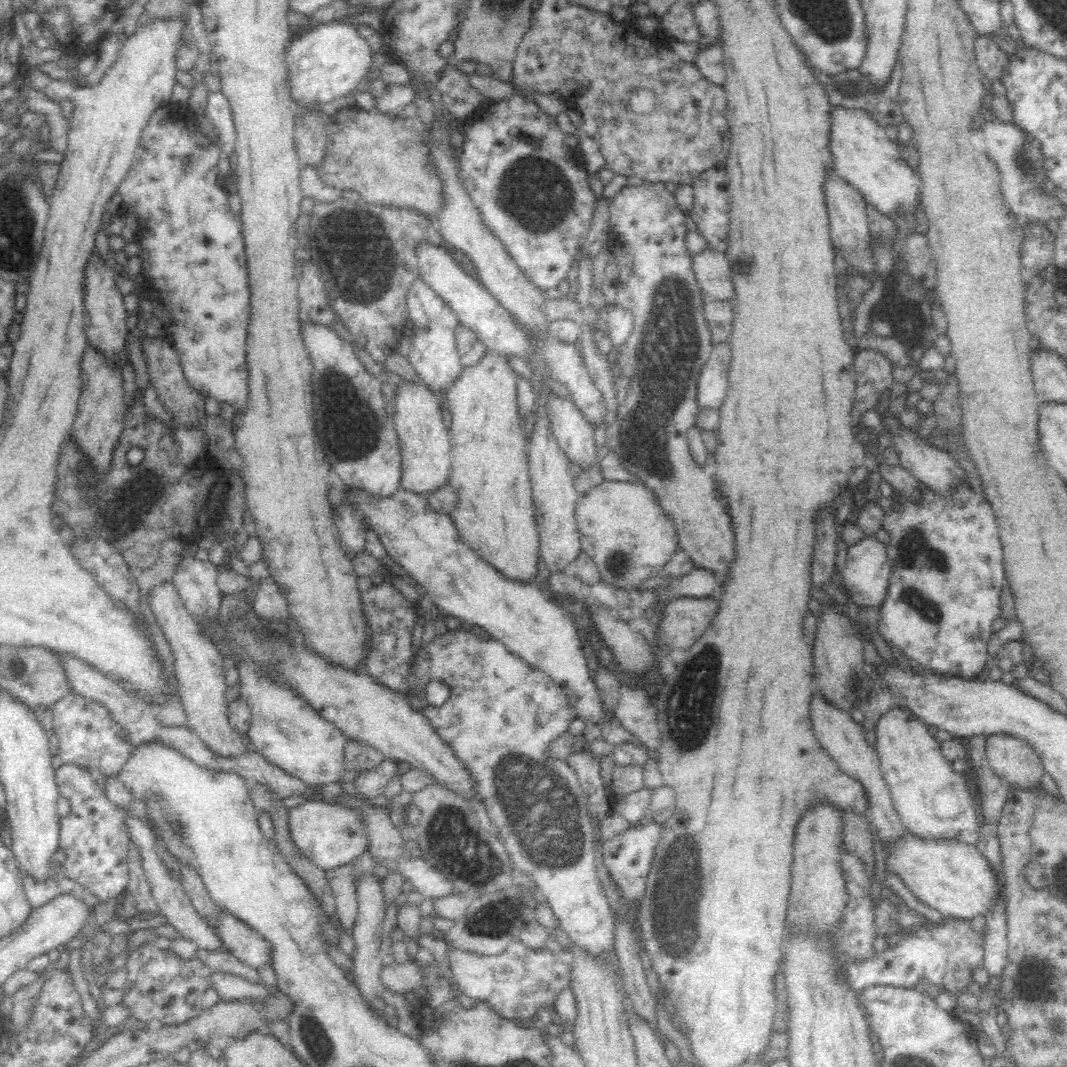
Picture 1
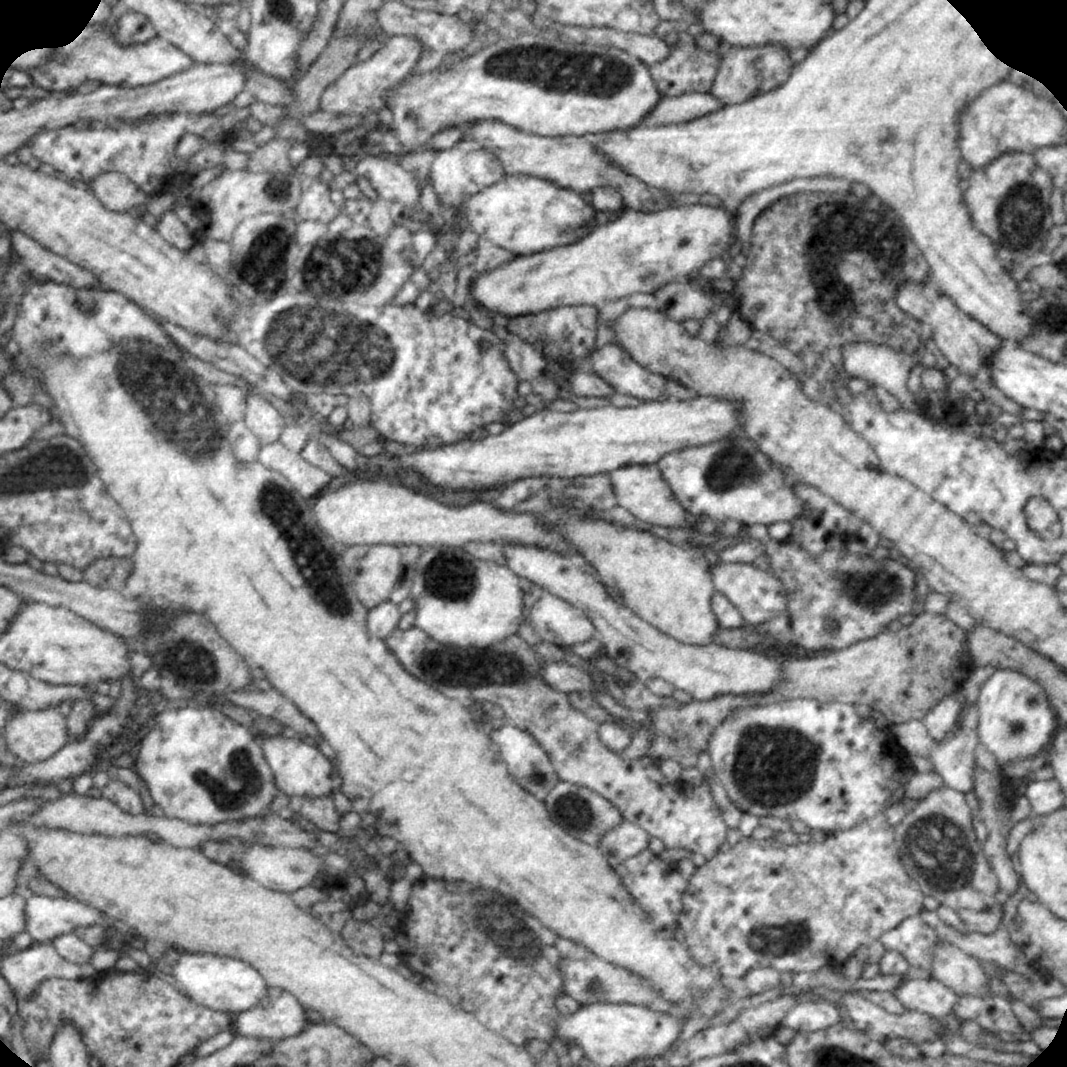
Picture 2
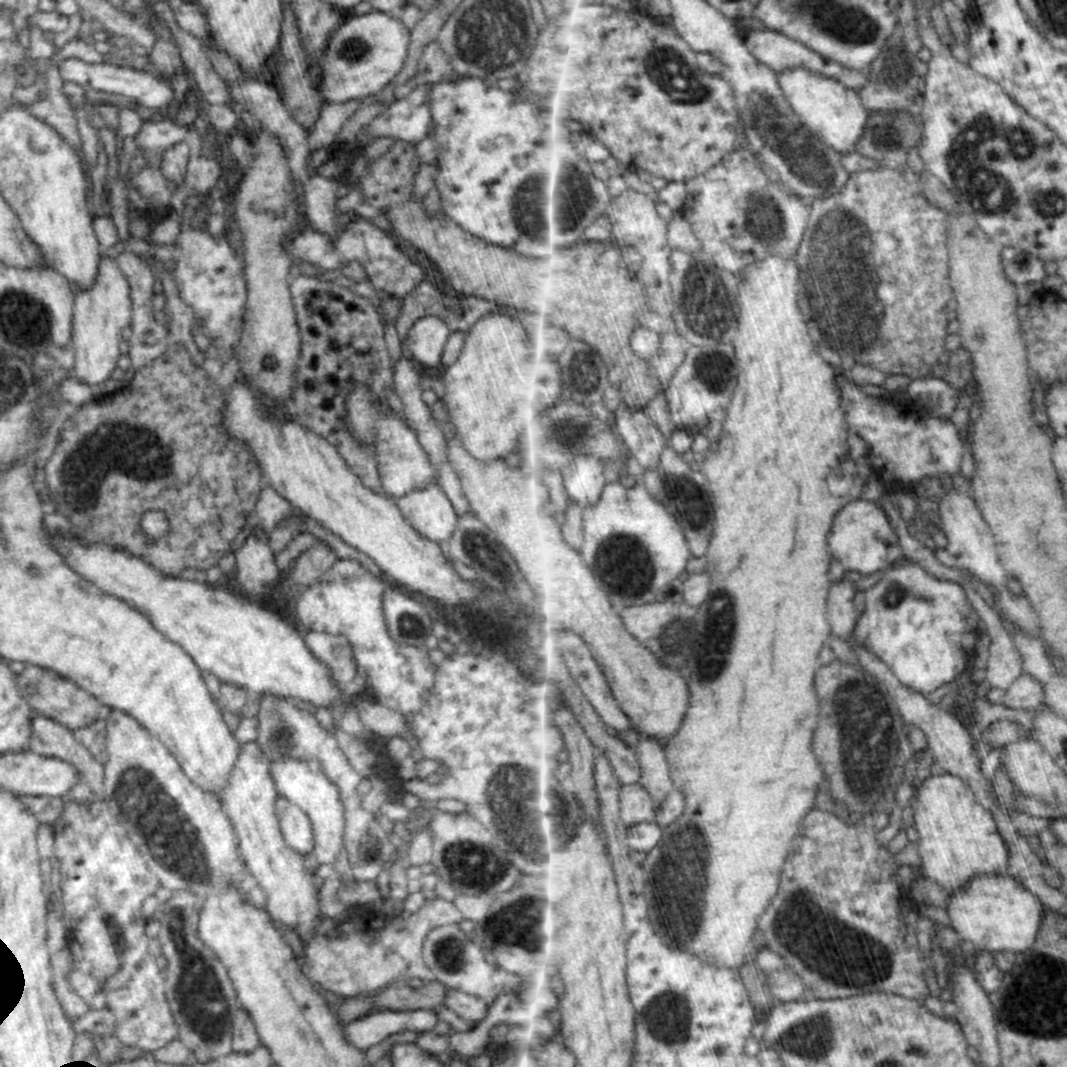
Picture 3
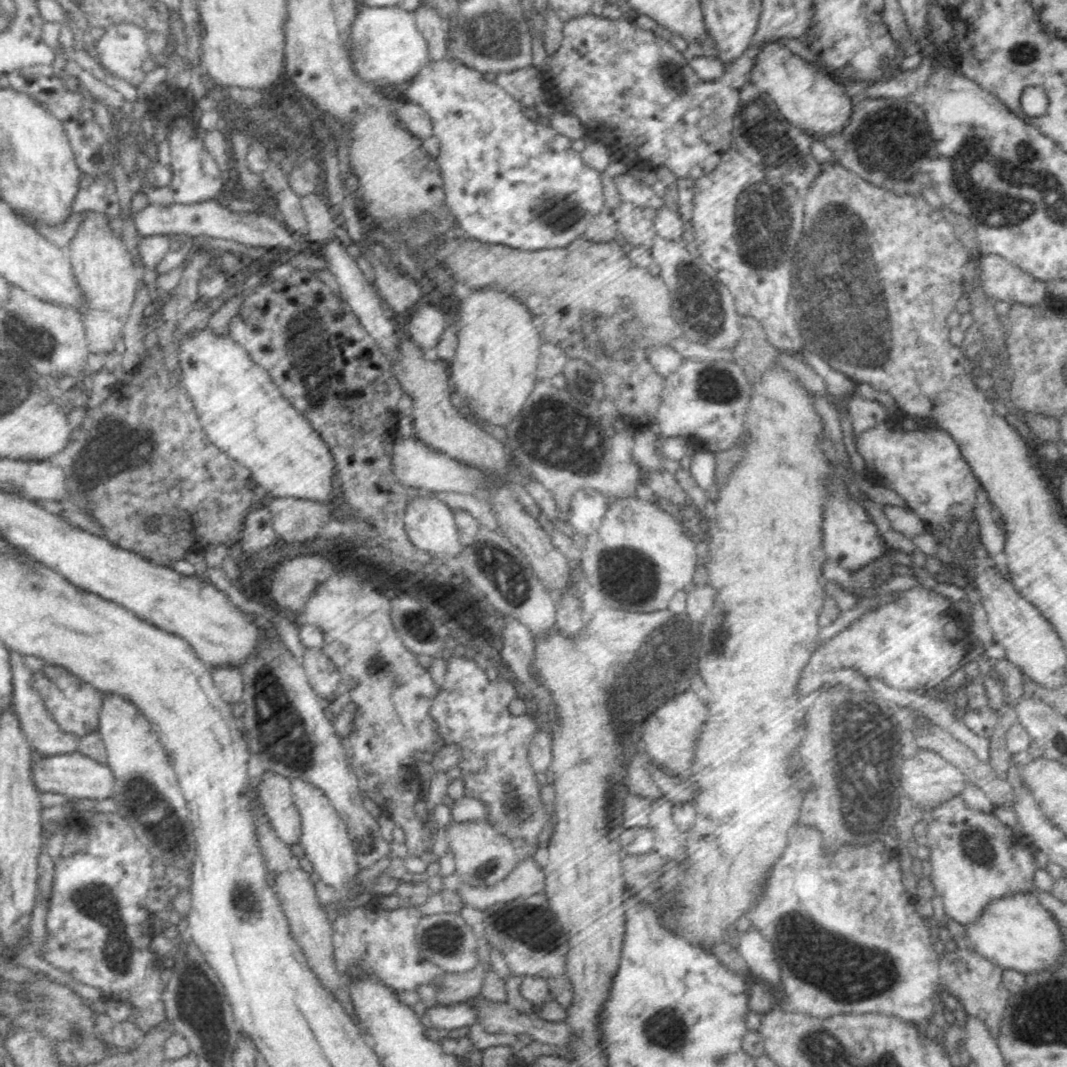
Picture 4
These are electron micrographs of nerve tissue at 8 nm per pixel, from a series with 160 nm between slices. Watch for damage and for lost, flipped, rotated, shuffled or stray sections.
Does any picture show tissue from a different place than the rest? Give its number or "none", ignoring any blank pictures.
none

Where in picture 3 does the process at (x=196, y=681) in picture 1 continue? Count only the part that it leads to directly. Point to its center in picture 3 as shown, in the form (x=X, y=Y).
(x=250, y=795)

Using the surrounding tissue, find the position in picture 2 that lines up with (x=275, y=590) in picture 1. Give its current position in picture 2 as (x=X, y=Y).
(x=666, y=304)

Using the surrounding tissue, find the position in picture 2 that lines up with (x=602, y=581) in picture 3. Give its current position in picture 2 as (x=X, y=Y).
(x=449, y=549)

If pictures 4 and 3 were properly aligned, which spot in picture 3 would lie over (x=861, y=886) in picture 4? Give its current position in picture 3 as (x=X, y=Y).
(x=861, y=881)

